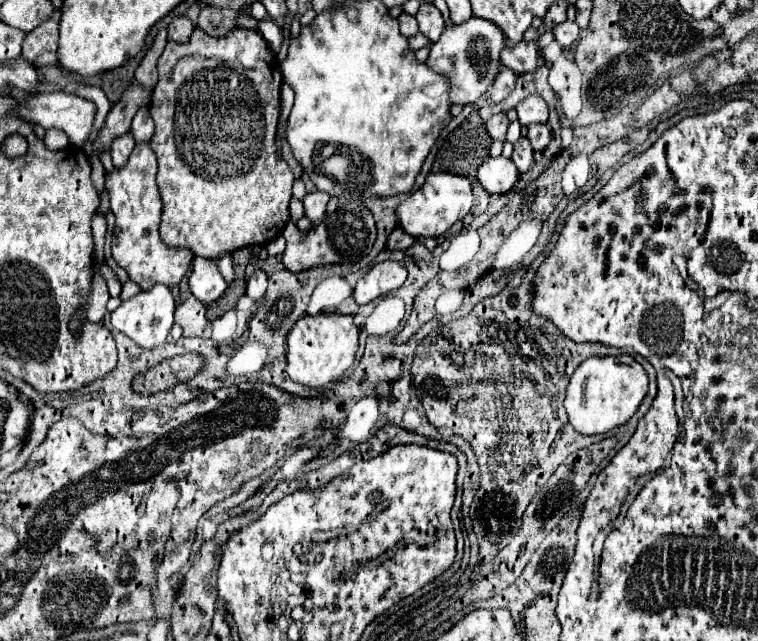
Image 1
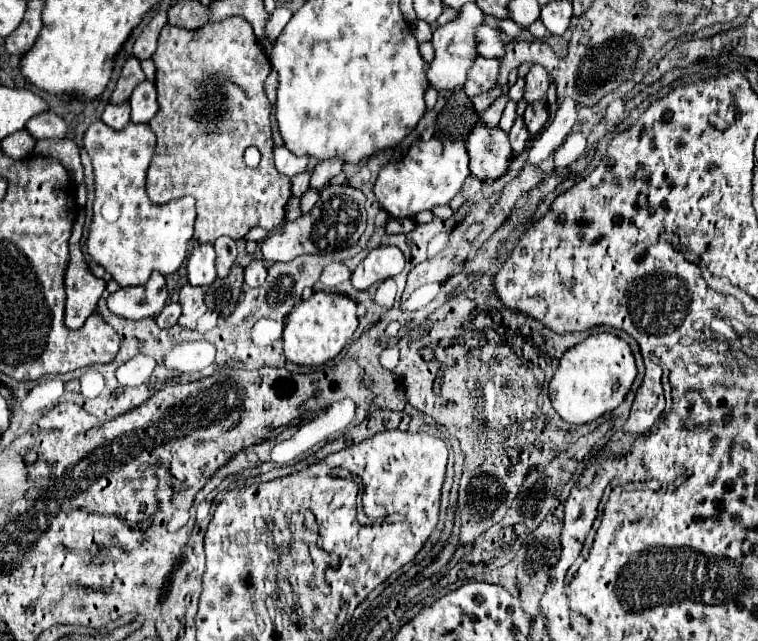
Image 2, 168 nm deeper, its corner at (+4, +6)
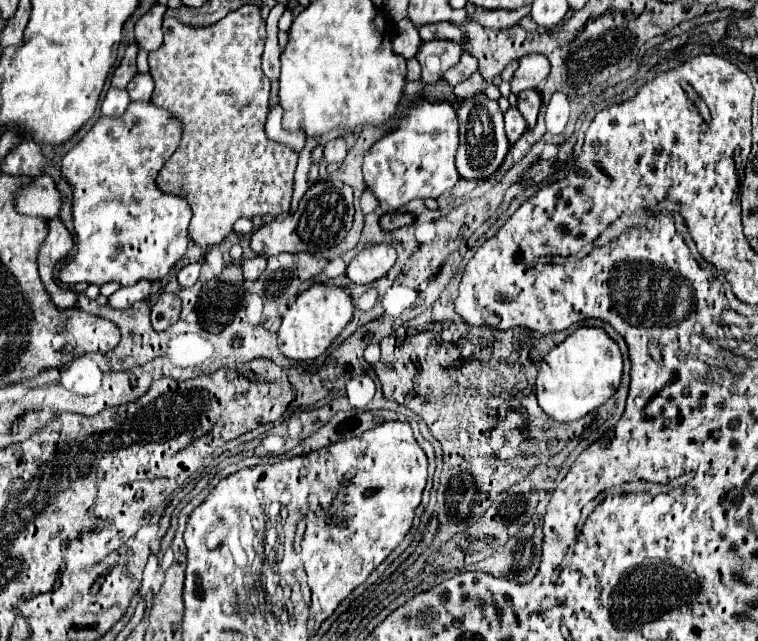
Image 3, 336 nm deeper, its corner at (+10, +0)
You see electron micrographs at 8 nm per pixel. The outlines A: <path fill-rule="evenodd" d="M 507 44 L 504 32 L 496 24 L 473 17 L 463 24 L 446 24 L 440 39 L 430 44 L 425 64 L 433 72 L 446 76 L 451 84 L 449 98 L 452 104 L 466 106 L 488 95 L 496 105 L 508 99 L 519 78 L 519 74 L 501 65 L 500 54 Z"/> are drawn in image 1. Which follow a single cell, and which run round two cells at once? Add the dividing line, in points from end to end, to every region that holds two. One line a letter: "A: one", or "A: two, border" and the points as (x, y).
A: two, border (501, 65), (488, 89), (488, 94)

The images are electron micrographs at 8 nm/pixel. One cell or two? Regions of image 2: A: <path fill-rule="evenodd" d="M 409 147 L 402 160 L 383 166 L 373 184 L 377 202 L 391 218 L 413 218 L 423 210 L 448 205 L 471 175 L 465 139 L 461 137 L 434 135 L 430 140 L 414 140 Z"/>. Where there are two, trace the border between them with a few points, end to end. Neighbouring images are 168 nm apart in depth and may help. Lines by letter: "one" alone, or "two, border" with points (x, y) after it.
A: one

